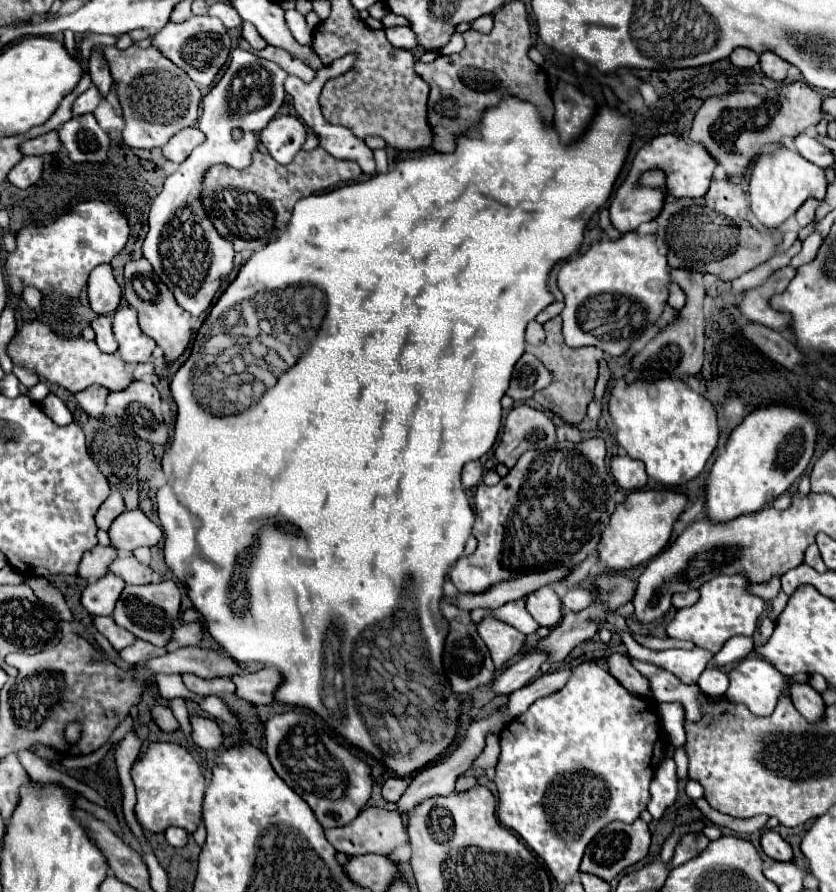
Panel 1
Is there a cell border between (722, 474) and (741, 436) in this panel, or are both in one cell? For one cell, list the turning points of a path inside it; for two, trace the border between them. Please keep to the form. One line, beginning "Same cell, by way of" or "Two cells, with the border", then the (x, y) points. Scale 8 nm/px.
Same cell, by way of (731, 454)

